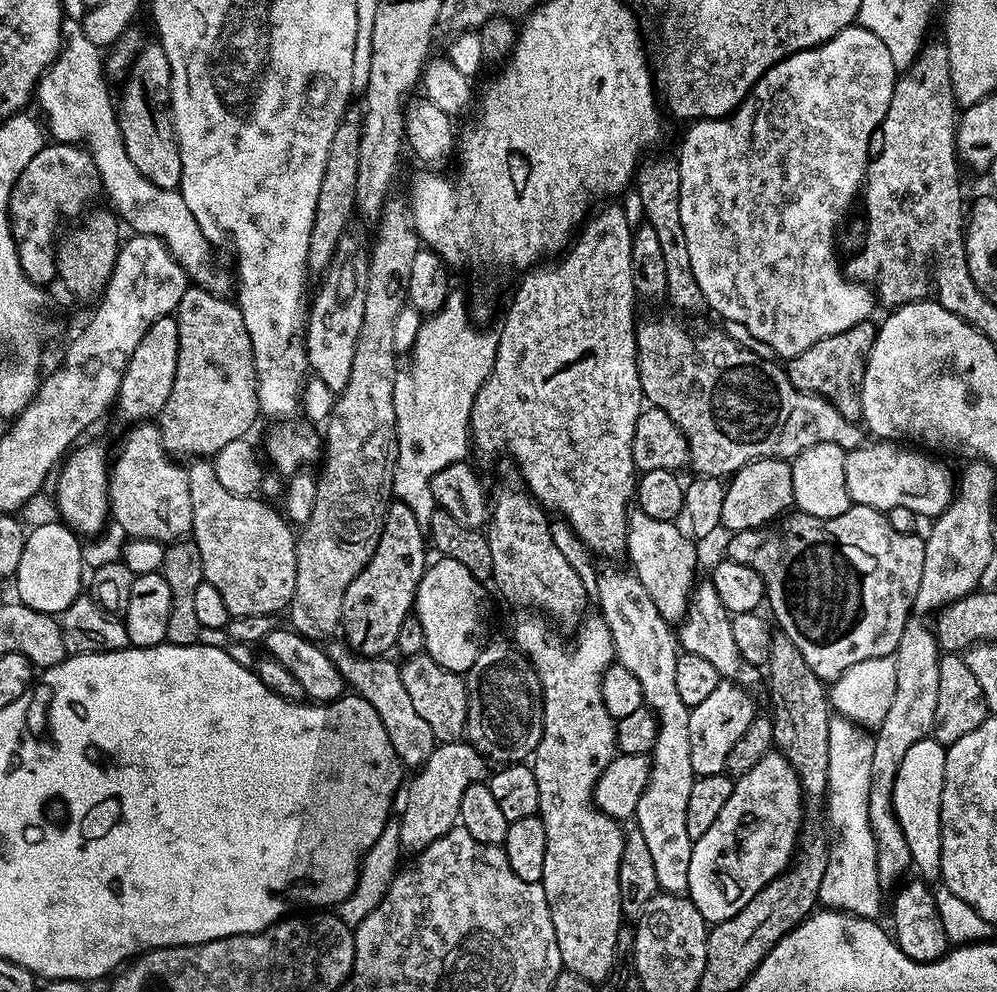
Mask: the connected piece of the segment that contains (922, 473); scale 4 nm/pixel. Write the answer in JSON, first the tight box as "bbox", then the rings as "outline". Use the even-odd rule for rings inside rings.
{"bbox":[845,442,954,518],"outline":[[[865,442],[859,448],[845,451],[846,458],[846,490],[853,504],[870,506],[882,513],[894,510],[894,506],[906,506],[906,510],[914,510],[917,517],[935,518],[948,509],[954,495],[954,476],[951,476],[936,460],[931,460],[923,451],[900,442]]]}

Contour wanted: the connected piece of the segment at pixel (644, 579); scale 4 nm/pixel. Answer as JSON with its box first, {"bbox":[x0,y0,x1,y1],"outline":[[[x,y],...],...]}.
{"bbox":[628,510,697,622],"outline":[[[639,510],[628,513],[628,551],[631,571],[646,586],[646,594],[654,598],[658,614],[670,622],[679,622],[688,613],[688,601],[692,589],[697,583],[695,543],[688,544],[689,537],[682,531],[681,525],[671,520],[650,518],[650,514]]]}

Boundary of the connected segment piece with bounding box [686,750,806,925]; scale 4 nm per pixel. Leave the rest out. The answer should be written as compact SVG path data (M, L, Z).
M769 752L750 774L739 777L732 785L730 798L726 798L726 806L718 813L718 818L710 825L710 830L702 834L692 845L690 854L690 878L688 879L687 897L692 900L702 918L709 925L720 924L726 918L734 918L778 874L793 863L798 847L798 837L802 831L806 797L800 790L800 780L790 762L779 752Z

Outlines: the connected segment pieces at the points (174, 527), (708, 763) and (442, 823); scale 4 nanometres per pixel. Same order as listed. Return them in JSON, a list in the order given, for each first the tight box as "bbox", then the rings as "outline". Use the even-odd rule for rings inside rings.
[{"bbox":[108,422,192,542],"outline":[[[140,422],[124,436],[120,453],[114,456],[108,473],[108,506],[115,527],[125,537],[138,540],[171,542],[185,539],[192,531],[192,507],[190,506],[190,482],[188,470],[183,463],[168,455],[160,440],[160,429],[155,423]]]},{"bbox":[690,679,758,776],"outline":[[[721,679],[704,701],[690,709],[690,766],[694,766],[697,776],[718,776],[725,771],[726,758],[730,758],[734,742],[742,738],[758,714],[752,696],[749,689]]]},{"bbox":[398,742,490,854],"outline":[[[440,742],[430,758],[415,769],[412,781],[407,781],[404,809],[398,812],[401,849],[419,854],[430,842],[442,838],[451,828],[457,827],[462,806],[462,794],[466,786],[487,781],[490,768],[484,755],[467,742]]]}]

